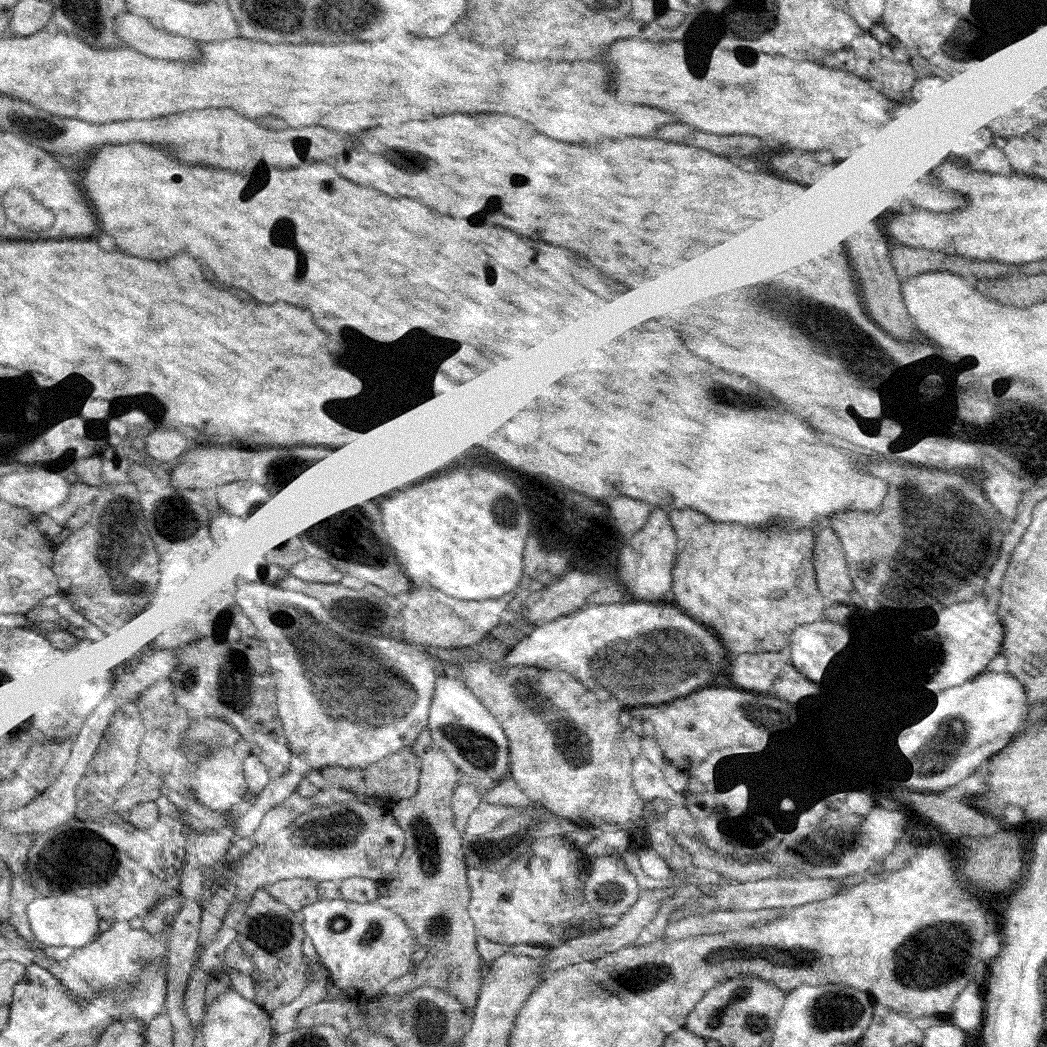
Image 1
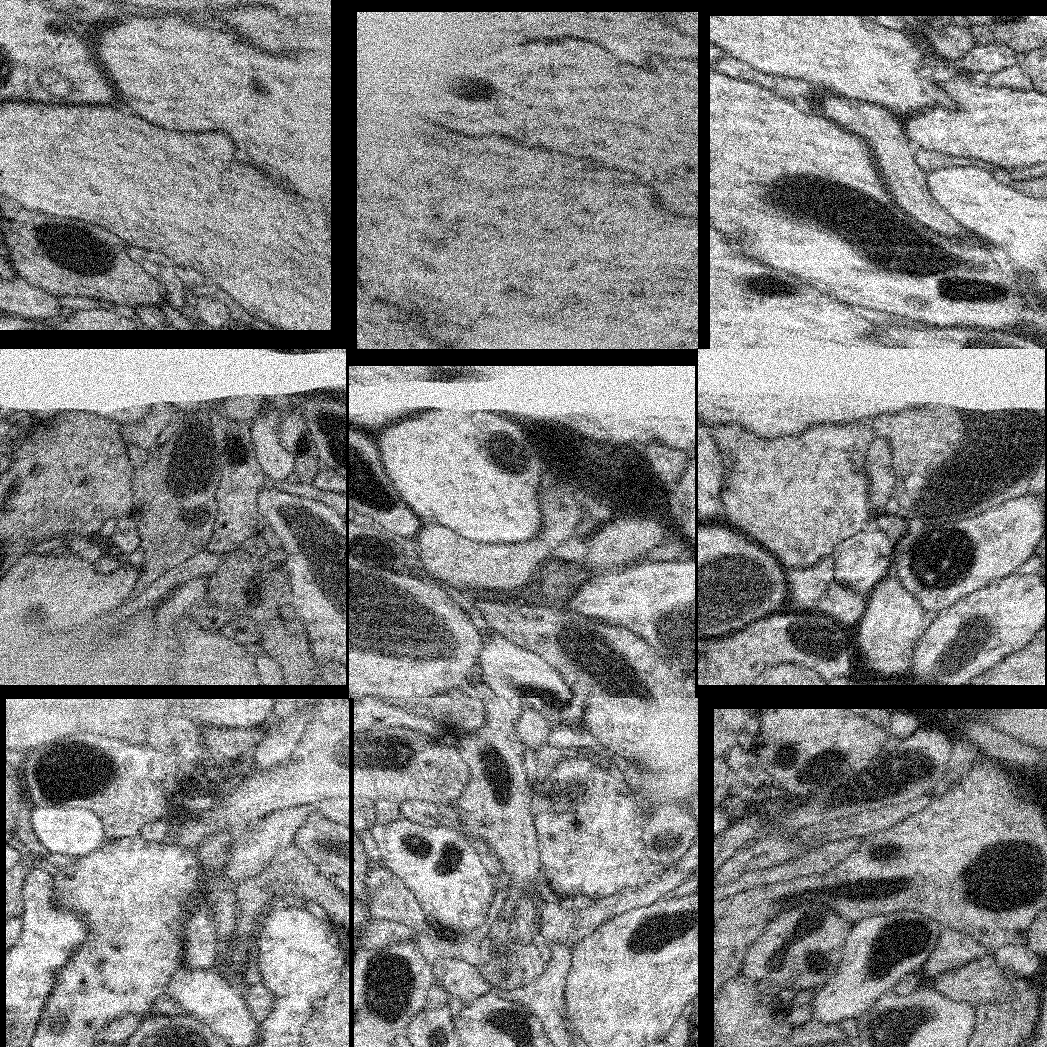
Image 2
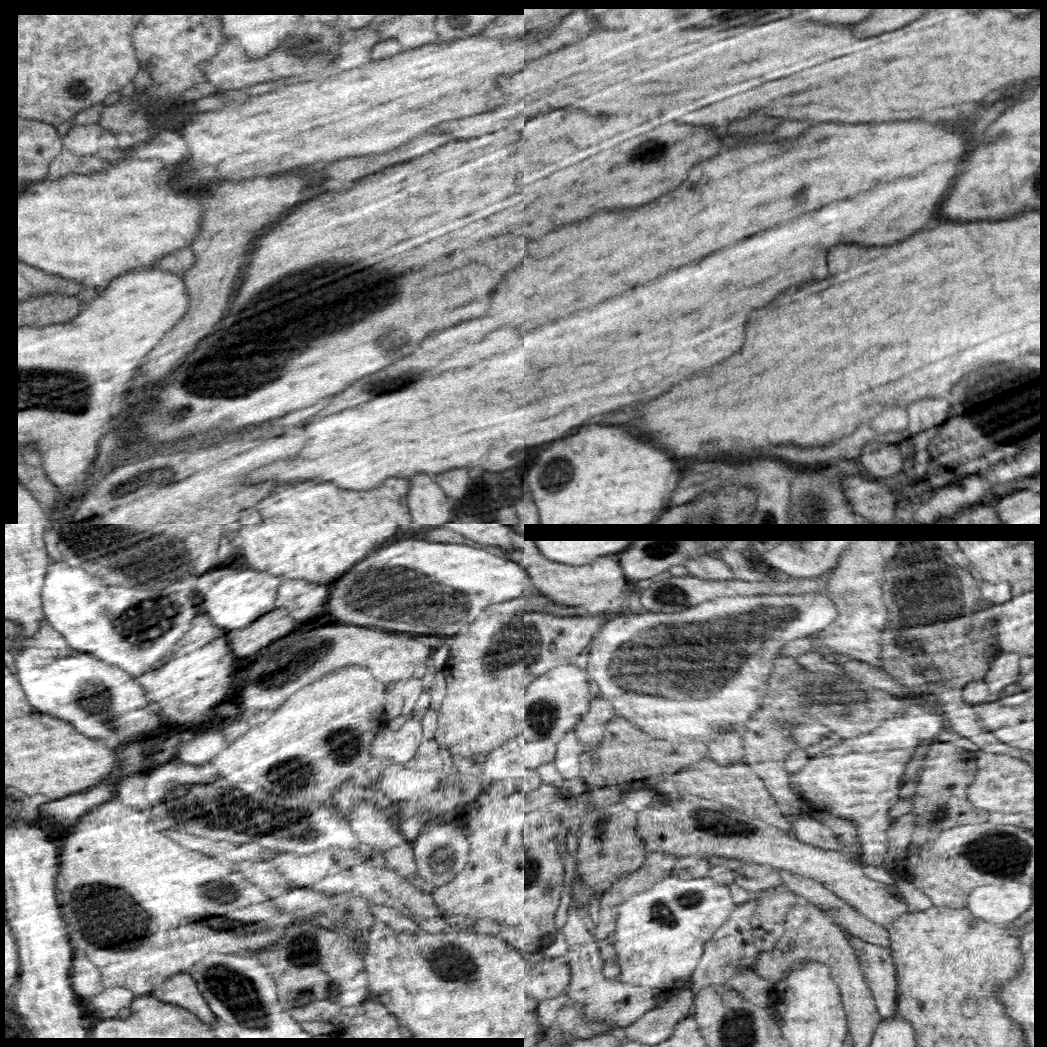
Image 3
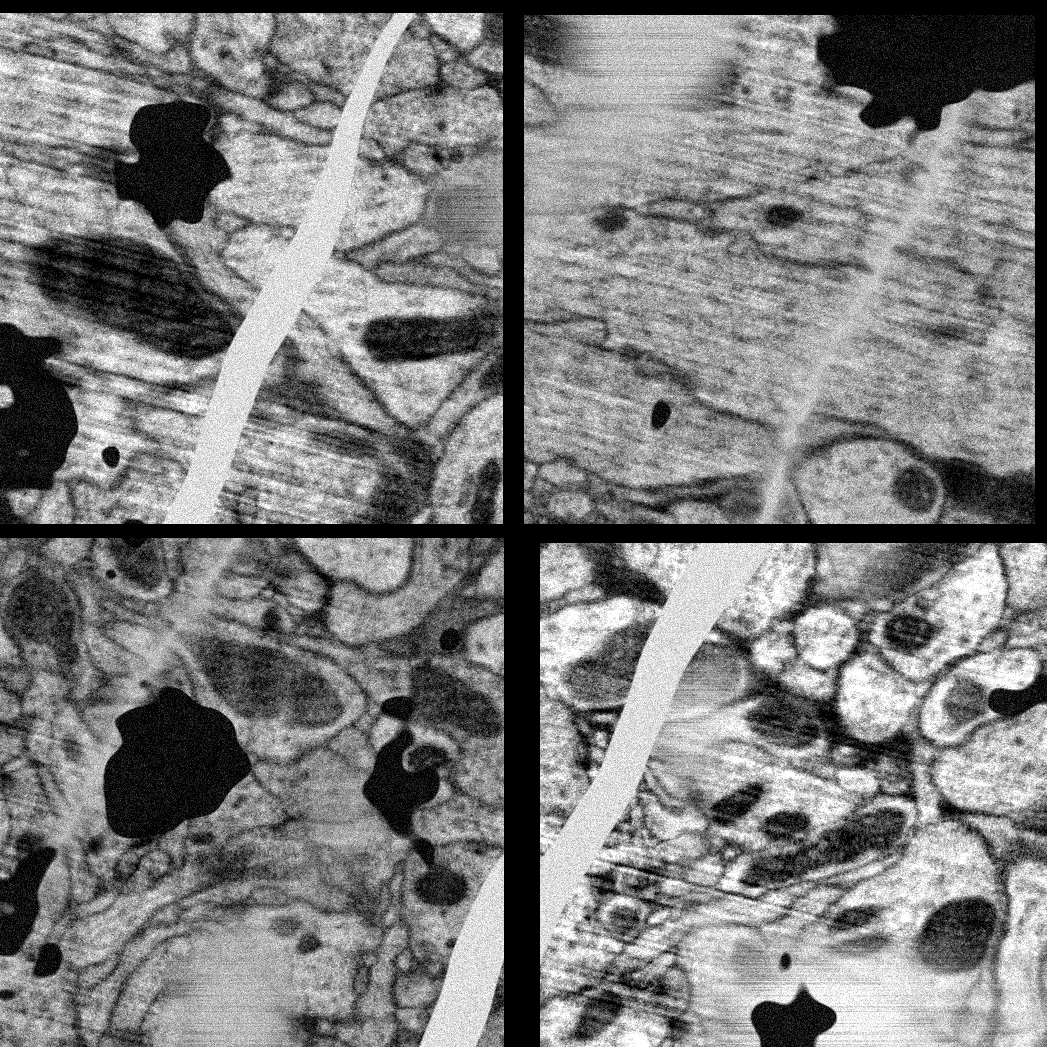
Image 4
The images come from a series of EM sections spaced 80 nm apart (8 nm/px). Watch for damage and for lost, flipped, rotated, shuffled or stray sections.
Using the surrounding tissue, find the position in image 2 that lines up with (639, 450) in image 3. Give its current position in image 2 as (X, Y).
(411, 414)

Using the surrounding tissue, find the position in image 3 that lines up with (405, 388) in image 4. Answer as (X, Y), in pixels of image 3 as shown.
(67, 438)

